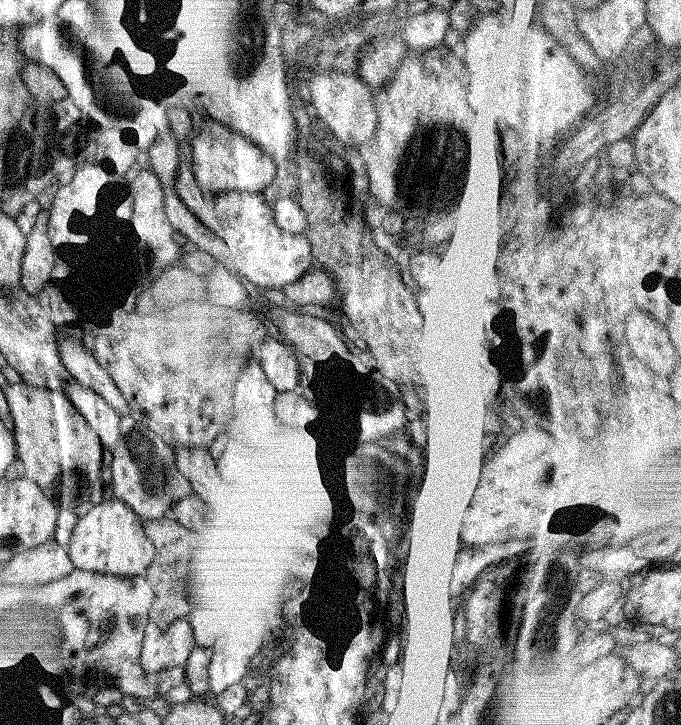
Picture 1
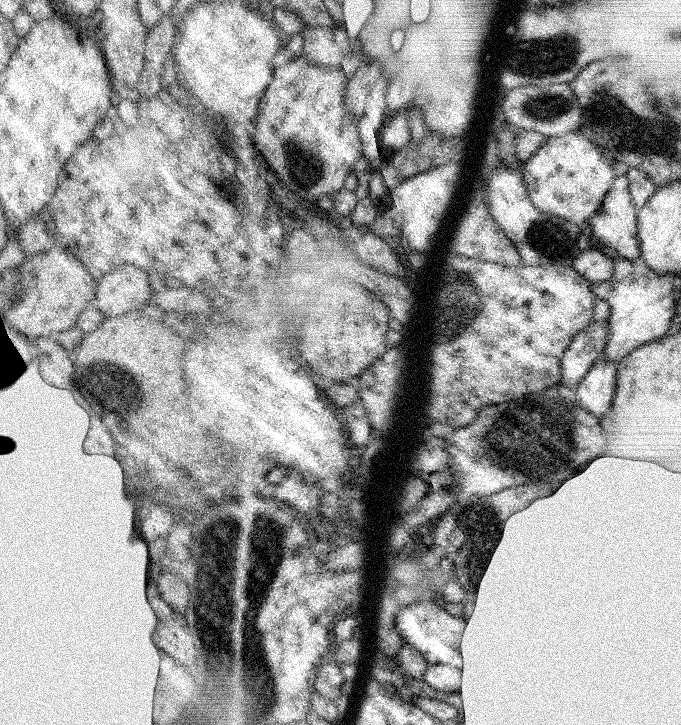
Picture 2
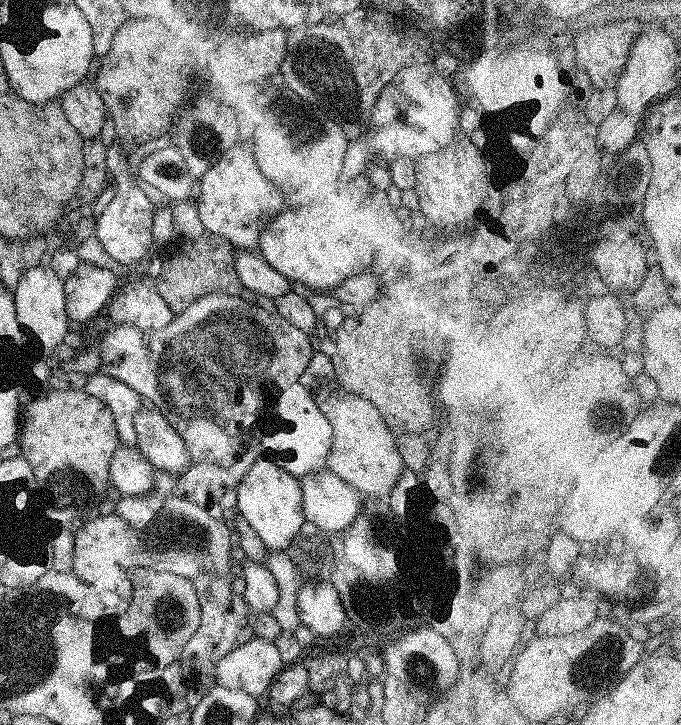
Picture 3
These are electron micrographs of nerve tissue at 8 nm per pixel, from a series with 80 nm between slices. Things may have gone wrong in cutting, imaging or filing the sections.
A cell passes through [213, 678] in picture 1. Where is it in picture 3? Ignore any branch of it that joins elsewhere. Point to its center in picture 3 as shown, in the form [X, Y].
[250, 666]

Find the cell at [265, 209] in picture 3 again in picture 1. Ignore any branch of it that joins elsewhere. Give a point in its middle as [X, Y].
[220, 160]

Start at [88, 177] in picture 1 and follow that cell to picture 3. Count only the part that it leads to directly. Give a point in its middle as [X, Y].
[123, 228]

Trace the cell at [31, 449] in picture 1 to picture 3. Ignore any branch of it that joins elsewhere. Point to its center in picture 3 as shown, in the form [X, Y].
[66, 436]

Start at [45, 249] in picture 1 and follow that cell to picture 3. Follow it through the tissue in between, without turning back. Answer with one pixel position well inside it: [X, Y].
[86, 290]

